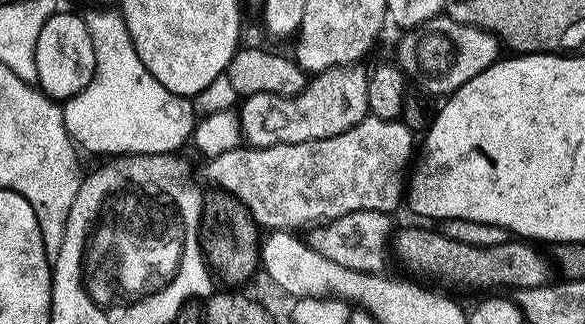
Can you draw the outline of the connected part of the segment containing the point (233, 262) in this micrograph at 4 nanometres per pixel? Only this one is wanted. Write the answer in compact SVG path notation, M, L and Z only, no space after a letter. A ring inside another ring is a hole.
M214 191L205 198L204 215L208 225L203 226L202 251L206 256L207 264L211 270L232 289L243 288L261 268L261 259L259 257L258 244L261 240L262 233L258 224L253 220L245 206L237 198L226 192ZM212 231L222 233L227 241L217 241L211 237Z

